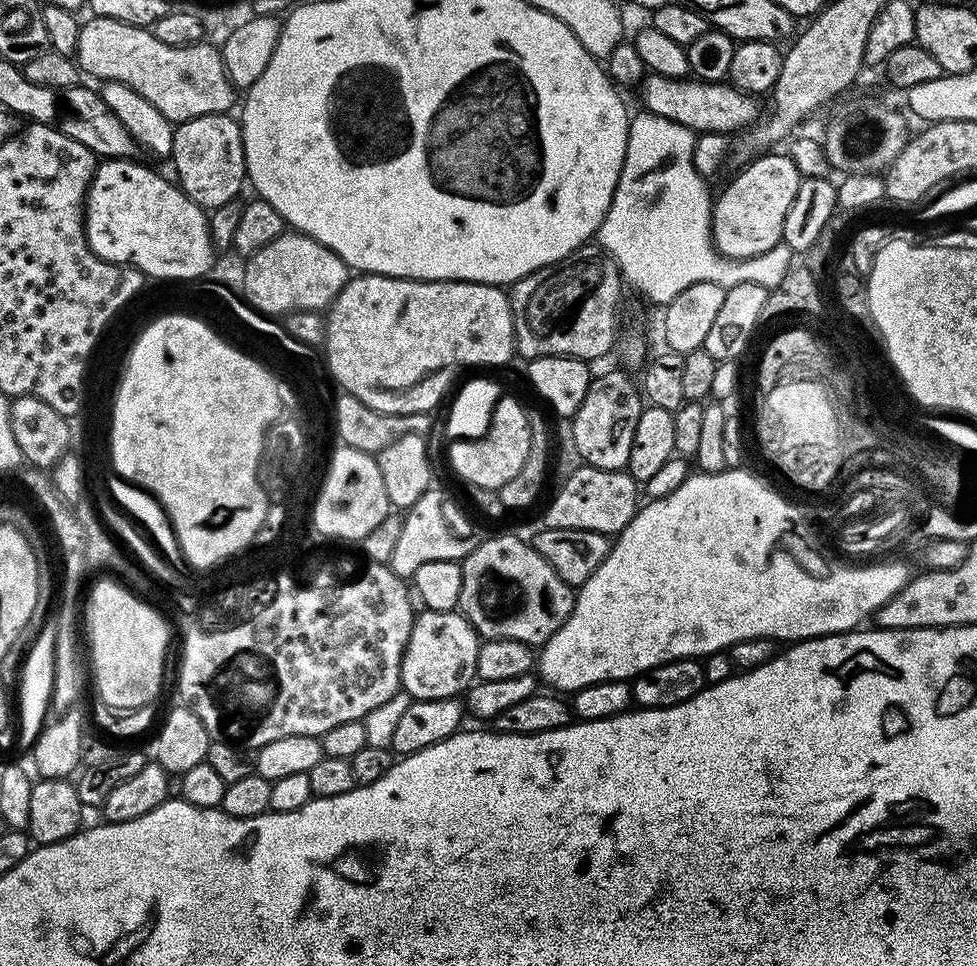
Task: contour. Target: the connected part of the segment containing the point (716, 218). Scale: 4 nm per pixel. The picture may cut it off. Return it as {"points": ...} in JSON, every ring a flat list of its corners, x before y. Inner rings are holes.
{"points":[[760,154,755,157,751,162,743,165,739,169,740,172,728,185,724,188,724,193,715,197,712,205,712,242,715,244,715,249,721,254,721,256,728,257,731,260,746,260,752,256,760,256,764,251,770,250,776,244,781,243,784,239,784,219,786,218,786,210,788,209,788,201,790,192,789,189,784,189,783,184,789,184,789,186,795,185,798,180,797,170,792,161,791,155,784,154,784,156,772,156,776,154]]}

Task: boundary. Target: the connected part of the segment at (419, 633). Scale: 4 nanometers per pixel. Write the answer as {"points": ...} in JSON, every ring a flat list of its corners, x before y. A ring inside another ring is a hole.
{"points":[[421,611,410,632,410,642,406,642,406,650,402,654,401,689,408,692,413,700,451,700,467,693,476,680,481,643,482,637,463,612]]}

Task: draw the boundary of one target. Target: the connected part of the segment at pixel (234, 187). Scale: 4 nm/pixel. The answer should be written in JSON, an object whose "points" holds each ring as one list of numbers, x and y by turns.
{"points":[[219,112,179,121,174,128,170,163,176,167,178,187,199,208,213,210,239,197,244,184,246,188,244,135,239,119,235,115]]}

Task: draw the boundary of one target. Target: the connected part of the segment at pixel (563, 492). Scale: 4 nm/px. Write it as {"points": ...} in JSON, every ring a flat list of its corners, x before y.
{"points":[[587,466,579,467,569,474,568,481,557,490,556,497,549,502,543,523,550,528,620,533,637,514,638,481,627,470,615,472]]}

